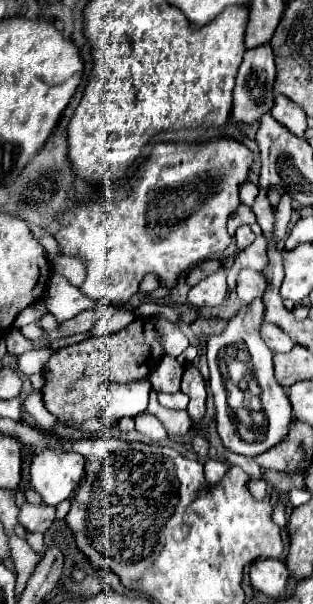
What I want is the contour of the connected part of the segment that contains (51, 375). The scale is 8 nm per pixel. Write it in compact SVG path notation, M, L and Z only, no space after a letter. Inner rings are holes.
M153 317L135 319L119 333L107 337L89 337L81 343L61 347L49 357L43 369L45 385L41 393L45 407L57 419L73 419L79 423L87 419L97 419L99 411L93 403L93 393L99 389L99 385L107 381L147 379L149 373L159 365L161 357L163 357L161 337L155 329Z

